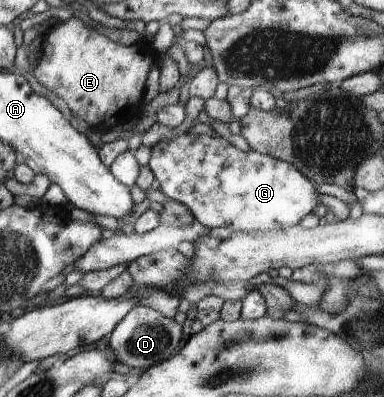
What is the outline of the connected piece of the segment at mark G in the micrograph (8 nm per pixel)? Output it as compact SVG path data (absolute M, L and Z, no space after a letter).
M186 133L175 139L161 140L151 148L149 166L155 179L161 184L160 191L170 200L189 208L196 222L207 228L227 227L237 231L282 230L299 225L319 204L319 192L297 167L273 156L263 156L258 151L241 152L227 140Z

